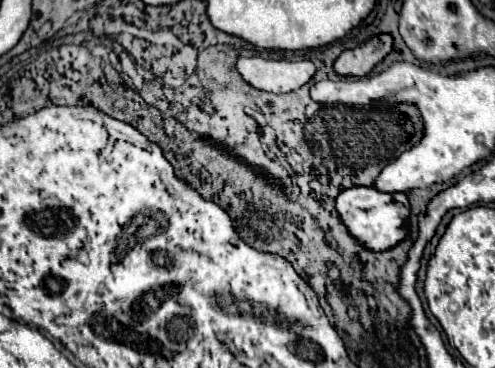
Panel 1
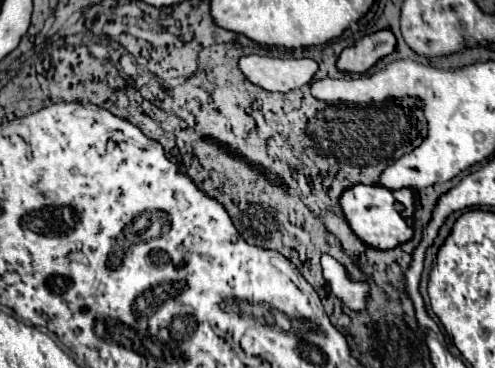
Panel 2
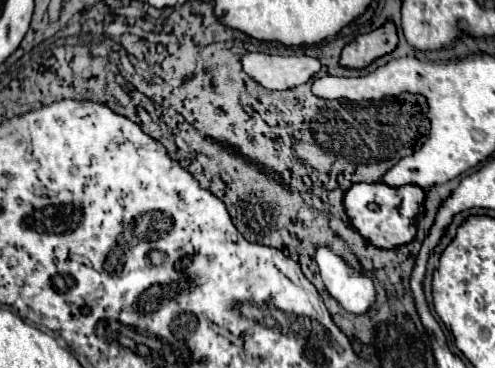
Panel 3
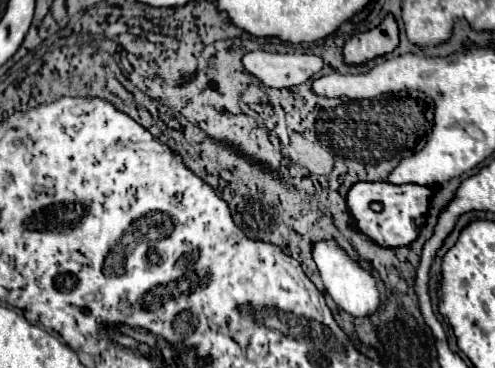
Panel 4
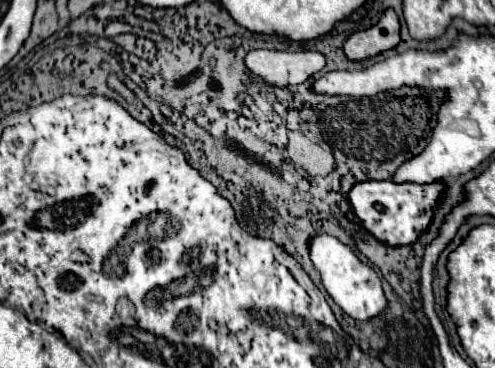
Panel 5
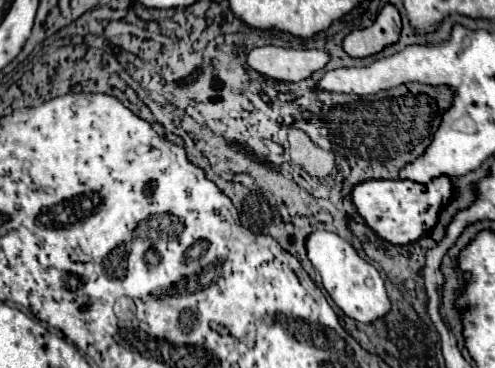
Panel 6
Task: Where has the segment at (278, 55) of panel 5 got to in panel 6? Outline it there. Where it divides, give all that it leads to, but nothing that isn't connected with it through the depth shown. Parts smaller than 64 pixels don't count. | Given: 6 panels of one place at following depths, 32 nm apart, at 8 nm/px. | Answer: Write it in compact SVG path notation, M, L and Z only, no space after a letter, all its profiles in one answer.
M262 46L248 54L248 64L256 72L280 80L280 82L300 82L312 72L324 68L330 62L330 54L324 48L282 48L282 46Z

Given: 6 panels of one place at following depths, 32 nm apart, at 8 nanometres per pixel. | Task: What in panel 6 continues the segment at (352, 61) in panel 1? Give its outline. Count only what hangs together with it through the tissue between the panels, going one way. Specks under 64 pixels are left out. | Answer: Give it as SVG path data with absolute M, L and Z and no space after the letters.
M386 4L378 12L378 16L370 28L352 30L344 38L344 50L354 58L372 56L372 54L380 52L382 48L398 42L400 28L402 28L402 20L400 20L398 8L394 4Z

